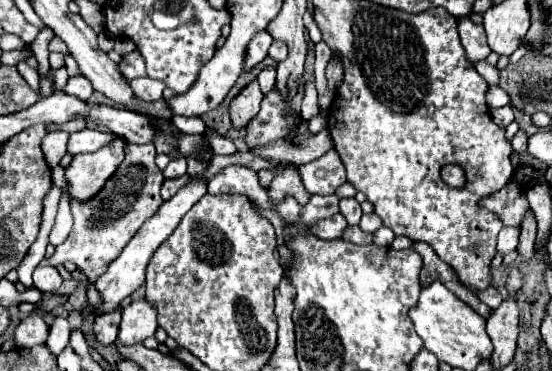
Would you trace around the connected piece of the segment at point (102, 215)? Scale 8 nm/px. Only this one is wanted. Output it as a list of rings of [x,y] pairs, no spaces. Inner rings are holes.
[[[128,144],[128,152],[120,168],[108,178],[104,188],[86,200],[72,200],[72,216],[74,226],[70,236],[64,244],[55,247],[54,254],[40,262],[41,266],[56,266],[67,261],[74,262],[76,268],[86,274],[90,282],[96,282],[98,276],[102,276],[108,266],[120,256],[120,250],[134,238],[134,234],[142,228],[142,224],[152,218],[158,208],[164,204],[160,196],[160,188],[164,182],[162,170],[154,162],[156,158],[156,146],[144,144],[144,146],[132,146]]]

